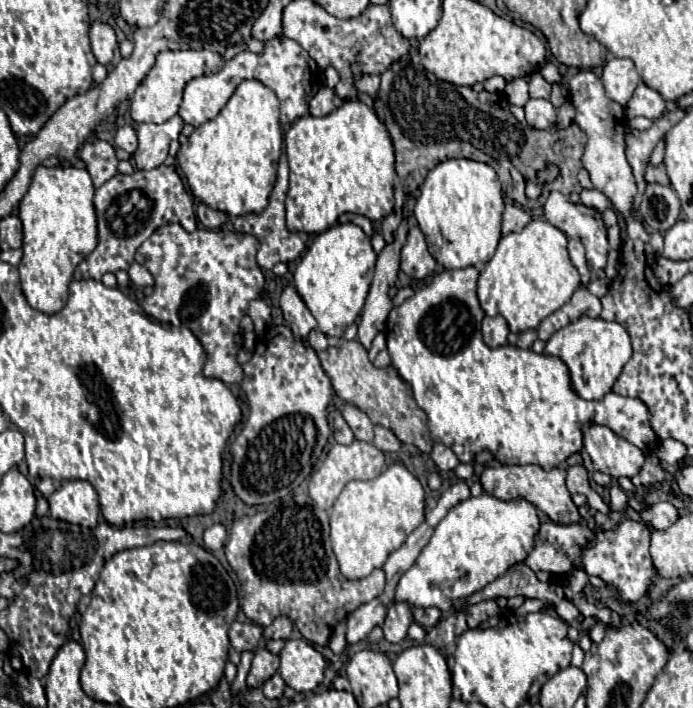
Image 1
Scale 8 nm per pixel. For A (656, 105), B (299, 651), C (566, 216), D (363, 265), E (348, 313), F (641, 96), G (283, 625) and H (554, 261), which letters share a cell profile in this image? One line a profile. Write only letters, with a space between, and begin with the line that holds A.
A F
B
C
D E
G
H

